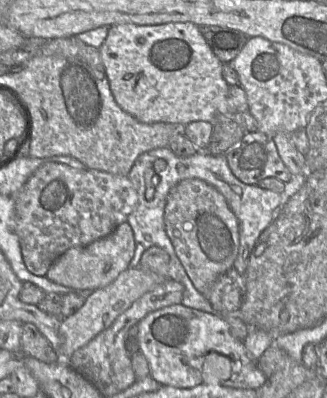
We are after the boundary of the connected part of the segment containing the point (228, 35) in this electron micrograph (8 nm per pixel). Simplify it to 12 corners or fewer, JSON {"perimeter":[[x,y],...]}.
{"perimeter":[[199,29],[223,64],[231,63],[249,39],[238,30]]}

